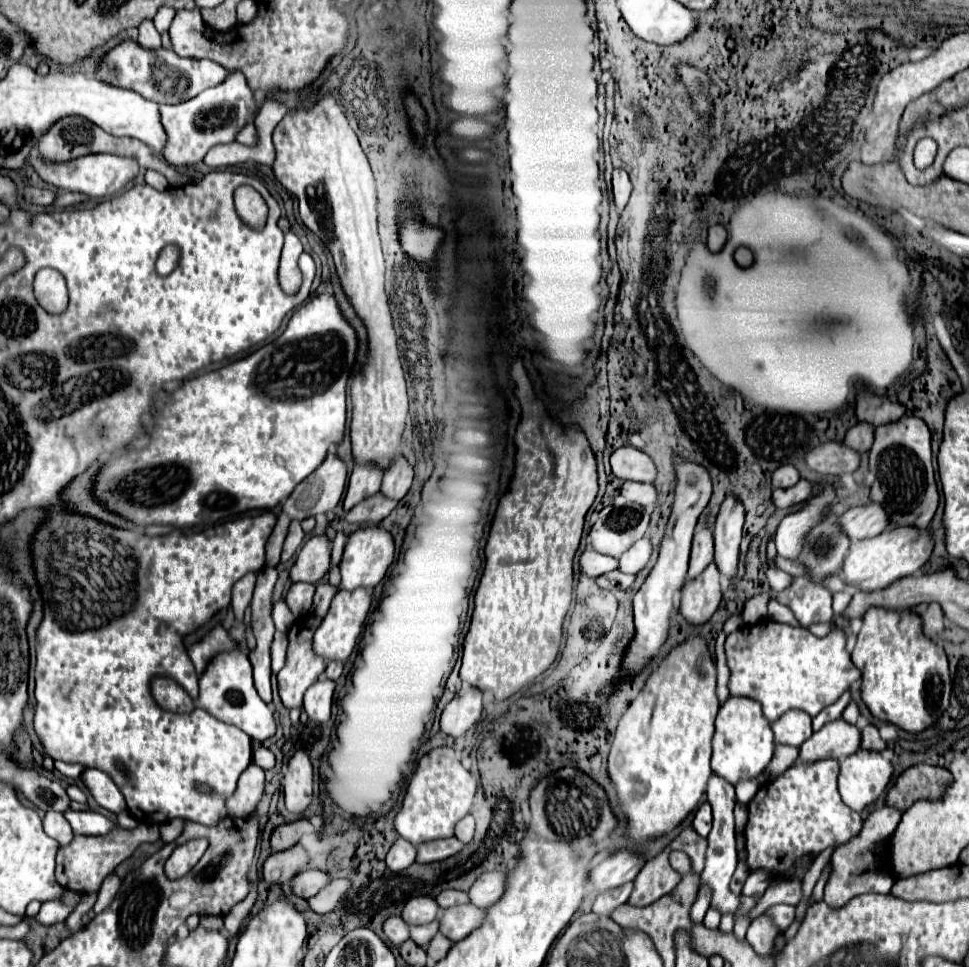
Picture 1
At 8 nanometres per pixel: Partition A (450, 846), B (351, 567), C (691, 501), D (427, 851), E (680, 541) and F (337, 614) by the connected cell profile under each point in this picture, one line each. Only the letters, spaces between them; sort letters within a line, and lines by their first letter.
A D
B
C E
F

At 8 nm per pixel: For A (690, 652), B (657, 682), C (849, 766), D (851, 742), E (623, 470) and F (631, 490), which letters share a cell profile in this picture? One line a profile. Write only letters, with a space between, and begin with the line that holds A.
A B
C
D
E
F

